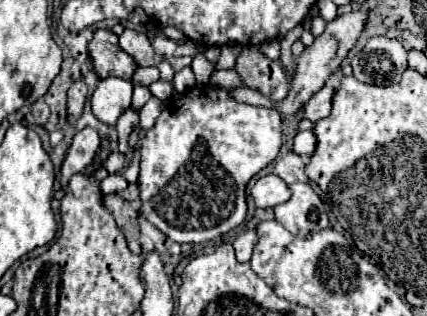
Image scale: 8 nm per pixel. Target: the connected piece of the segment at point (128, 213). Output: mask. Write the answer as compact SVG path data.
M111 194L111 196L103 196L103 206L111 212L111 216L115 218L117 226L121 228L121 232L125 234L127 238L127 244L129 244L129 250L133 254L141 254L141 244L139 244L139 222L137 222L137 210L127 202L123 200L121 196L117 194Z

